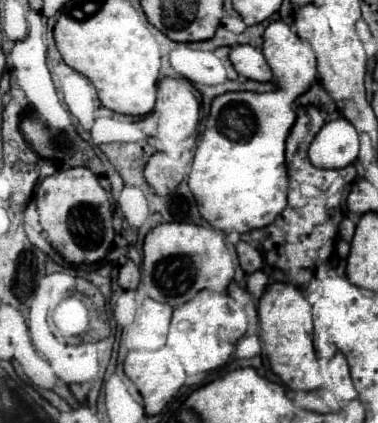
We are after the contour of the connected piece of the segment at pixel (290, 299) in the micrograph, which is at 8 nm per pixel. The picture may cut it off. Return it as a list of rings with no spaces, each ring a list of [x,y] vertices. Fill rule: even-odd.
[[[270,282],[258,304],[260,340],[270,360],[272,372],[290,390],[316,390],[322,386],[322,374],[318,372],[318,356],[312,346],[312,313],[304,294],[294,284]]]

